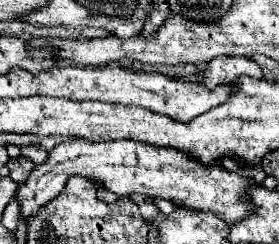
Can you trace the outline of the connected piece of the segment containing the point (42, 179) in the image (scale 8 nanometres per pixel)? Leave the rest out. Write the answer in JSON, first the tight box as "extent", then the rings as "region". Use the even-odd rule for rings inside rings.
{"extent":[17,141,257,227],"region":[[[67,141],[59,143],[51,153],[49,159],[35,167],[27,181],[17,189],[21,201],[21,215],[29,217],[39,211],[41,205],[55,199],[65,181],[71,175],[81,175],[91,181],[103,183],[109,191],[117,195],[133,195],[143,193],[151,197],[169,199],[175,205],[185,205],[201,211],[209,211],[235,227],[241,219],[255,213],[255,205],[249,201],[249,191],[257,187],[249,177],[239,173],[231,173],[221,163],[201,163],[199,159],[175,151],[175,149],[161,149],[139,141],[103,141],[103,143],[89,143],[89,141]]]}

